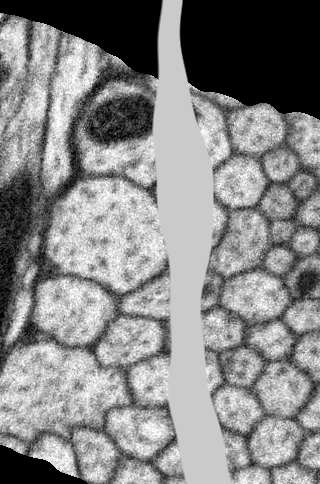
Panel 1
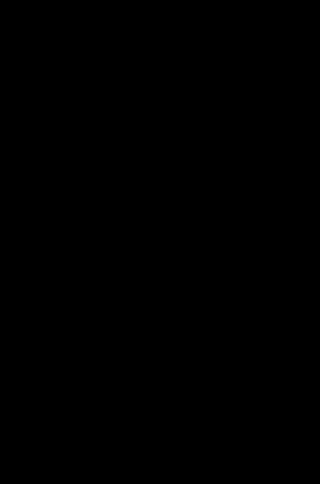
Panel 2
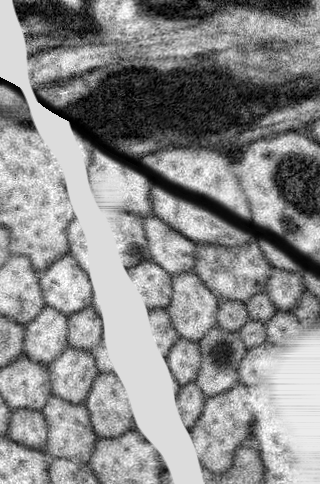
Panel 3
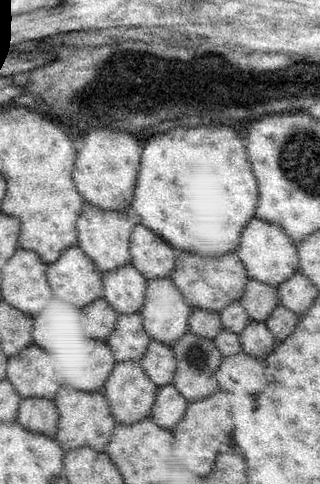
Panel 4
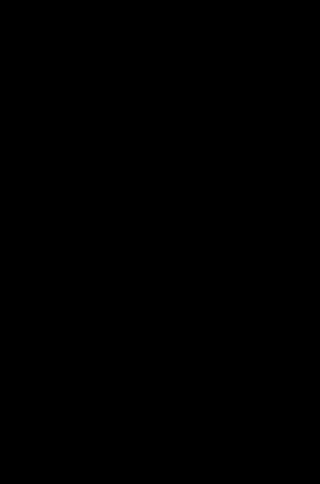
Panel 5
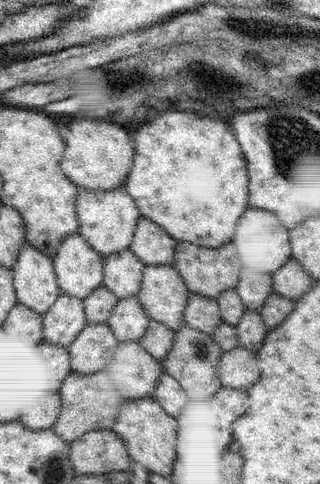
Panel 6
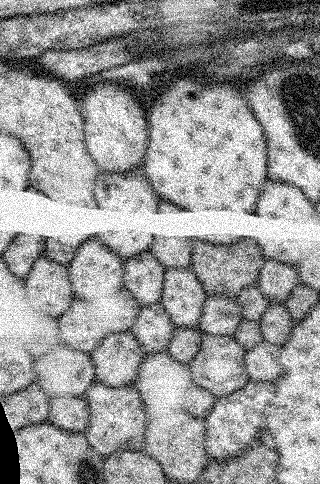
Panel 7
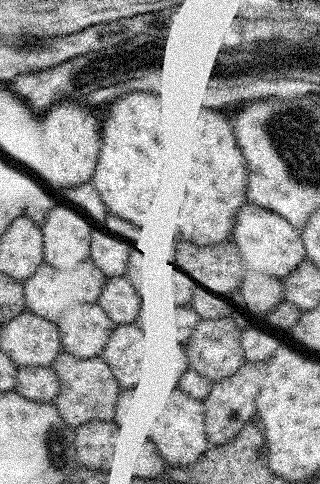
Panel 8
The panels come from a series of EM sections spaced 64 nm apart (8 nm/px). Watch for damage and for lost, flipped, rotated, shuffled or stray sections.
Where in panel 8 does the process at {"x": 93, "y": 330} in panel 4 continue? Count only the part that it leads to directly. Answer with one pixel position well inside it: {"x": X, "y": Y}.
{"x": 86, "y": 282}

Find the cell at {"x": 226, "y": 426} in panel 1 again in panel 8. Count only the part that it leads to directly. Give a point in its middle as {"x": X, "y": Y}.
{"x": 49, "y": 294}

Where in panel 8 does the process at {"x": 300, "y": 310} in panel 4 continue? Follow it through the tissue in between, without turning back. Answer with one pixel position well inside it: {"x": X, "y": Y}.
{"x": 307, "y": 287}

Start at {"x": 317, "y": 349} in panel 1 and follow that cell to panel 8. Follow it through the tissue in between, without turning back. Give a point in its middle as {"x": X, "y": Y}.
{"x": 133, "y": 353}

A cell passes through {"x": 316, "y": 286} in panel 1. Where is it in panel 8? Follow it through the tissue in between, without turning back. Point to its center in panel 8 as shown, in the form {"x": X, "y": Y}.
{"x": 215, "y": 352}

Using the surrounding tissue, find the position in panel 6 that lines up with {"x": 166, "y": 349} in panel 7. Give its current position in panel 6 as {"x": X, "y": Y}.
{"x": 140, "y": 332}

